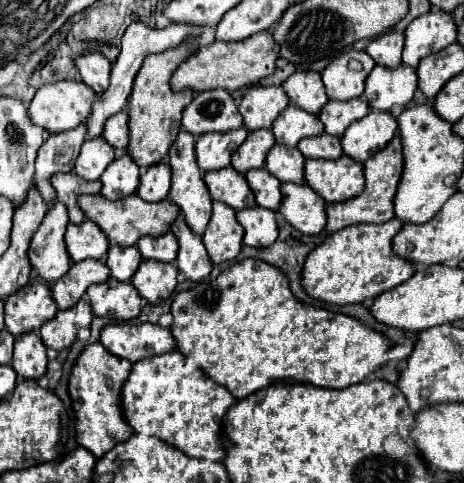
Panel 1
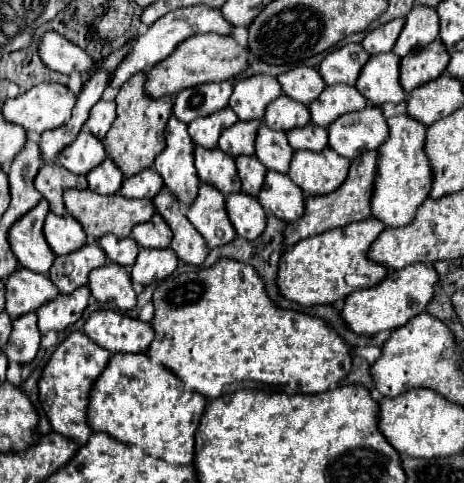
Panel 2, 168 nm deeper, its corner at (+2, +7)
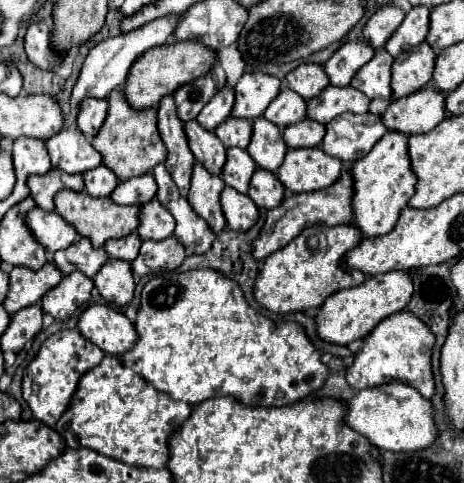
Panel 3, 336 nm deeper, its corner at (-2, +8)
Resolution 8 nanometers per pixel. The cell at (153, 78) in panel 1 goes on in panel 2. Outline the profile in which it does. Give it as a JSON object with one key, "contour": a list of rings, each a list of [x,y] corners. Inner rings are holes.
{"contour":[[[145,73],[133,75],[125,85],[121,85],[117,93],[117,117],[109,129],[109,133],[103,139],[107,155],[113,159],[113,163],[121,169],[123,177],[133,177],[143,169],[153,167],[155,157],[165,149],[165,125],[171,117],[171,99],[149,99],[143,95],[145,85]]]}

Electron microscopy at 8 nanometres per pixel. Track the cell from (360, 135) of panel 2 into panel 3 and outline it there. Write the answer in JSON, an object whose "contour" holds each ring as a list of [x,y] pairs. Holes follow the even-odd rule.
{"contour":[[[341,114],[327,124],[321,148],[345,164],[361,160],[387,134],[379,114]]]}

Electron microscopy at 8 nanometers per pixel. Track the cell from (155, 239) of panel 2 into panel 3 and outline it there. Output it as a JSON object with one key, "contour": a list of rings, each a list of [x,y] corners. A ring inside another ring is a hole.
{"contour":[[[157,198],[141,206],[141,224],[137,228],[141,240],[165,240],[175,230],[173,216],[159,204]]]}

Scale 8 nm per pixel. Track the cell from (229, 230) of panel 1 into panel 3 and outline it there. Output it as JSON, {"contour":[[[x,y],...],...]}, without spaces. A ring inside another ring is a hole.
{"contour":[[[195,164],[193,168],[193,188],[189,190],[189,204],[191,208],[209,224],[209,228],[219,234],[227,228],[227,220],[221,210],[221,192],[225,188],[225,182],[219,176],[209,174],[201,164]]]}

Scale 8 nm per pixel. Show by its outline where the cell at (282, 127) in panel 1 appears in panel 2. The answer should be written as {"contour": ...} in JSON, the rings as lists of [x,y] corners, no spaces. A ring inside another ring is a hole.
{"contour":[[[287,95],[277,97],[265,111],[265,125],[277,131],[289,131],[293,127],[303,127],[309,123],[309,109],[307,105],[293,101]]]}

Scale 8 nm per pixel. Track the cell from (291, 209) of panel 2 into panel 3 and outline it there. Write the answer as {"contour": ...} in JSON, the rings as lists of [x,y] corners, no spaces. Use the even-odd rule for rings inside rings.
{"contour":[[[257,168],[255,174],[253,174],[253,180],[251,180],[251,186],[249,186],[249,196],[253,198],[253,202],[259,208],[273,210],[283,202],[285,188],[273,172]]]}

